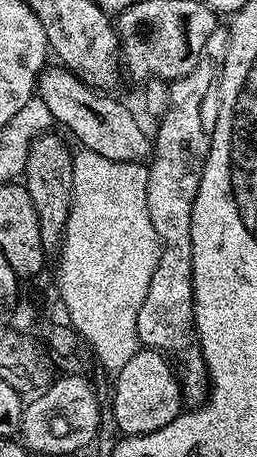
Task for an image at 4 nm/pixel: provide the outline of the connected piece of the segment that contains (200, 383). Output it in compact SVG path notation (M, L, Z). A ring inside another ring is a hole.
M219 27L208 35L204 43L204 51L200 51L200 59L188 75L170 82L170 105L166 114L157 122L158 138L154 141L154 162L149 162L150 178L148 179L148 215L152 219L152 227L160 242L160 252L156 271L152 271L152 283L148 283L148 295L144 295L144 303L138 316L138 339L147 349L157 349L176 366L180 374L182 396L185 404L198 407L207 400L208 390L212 382L206 369L206 360L198 342L198 331L194 327L194 280L192 279L192 207L200 187L202 172L212 147L214 128L218 118L218 83L222 75L222 64L228 55L230 42L229 28Z

